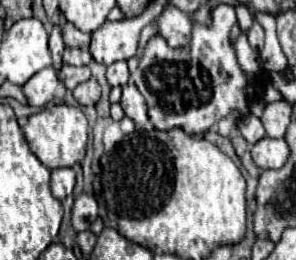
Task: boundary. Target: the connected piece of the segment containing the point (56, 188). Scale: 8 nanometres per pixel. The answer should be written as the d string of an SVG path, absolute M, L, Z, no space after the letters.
M52 169L52 183L50 183L50 189L52 189L52 195L60 201L66 199L66 195L72 193L74 189L74 183L76 183L76 177L74 177L74 171L72 169Z

